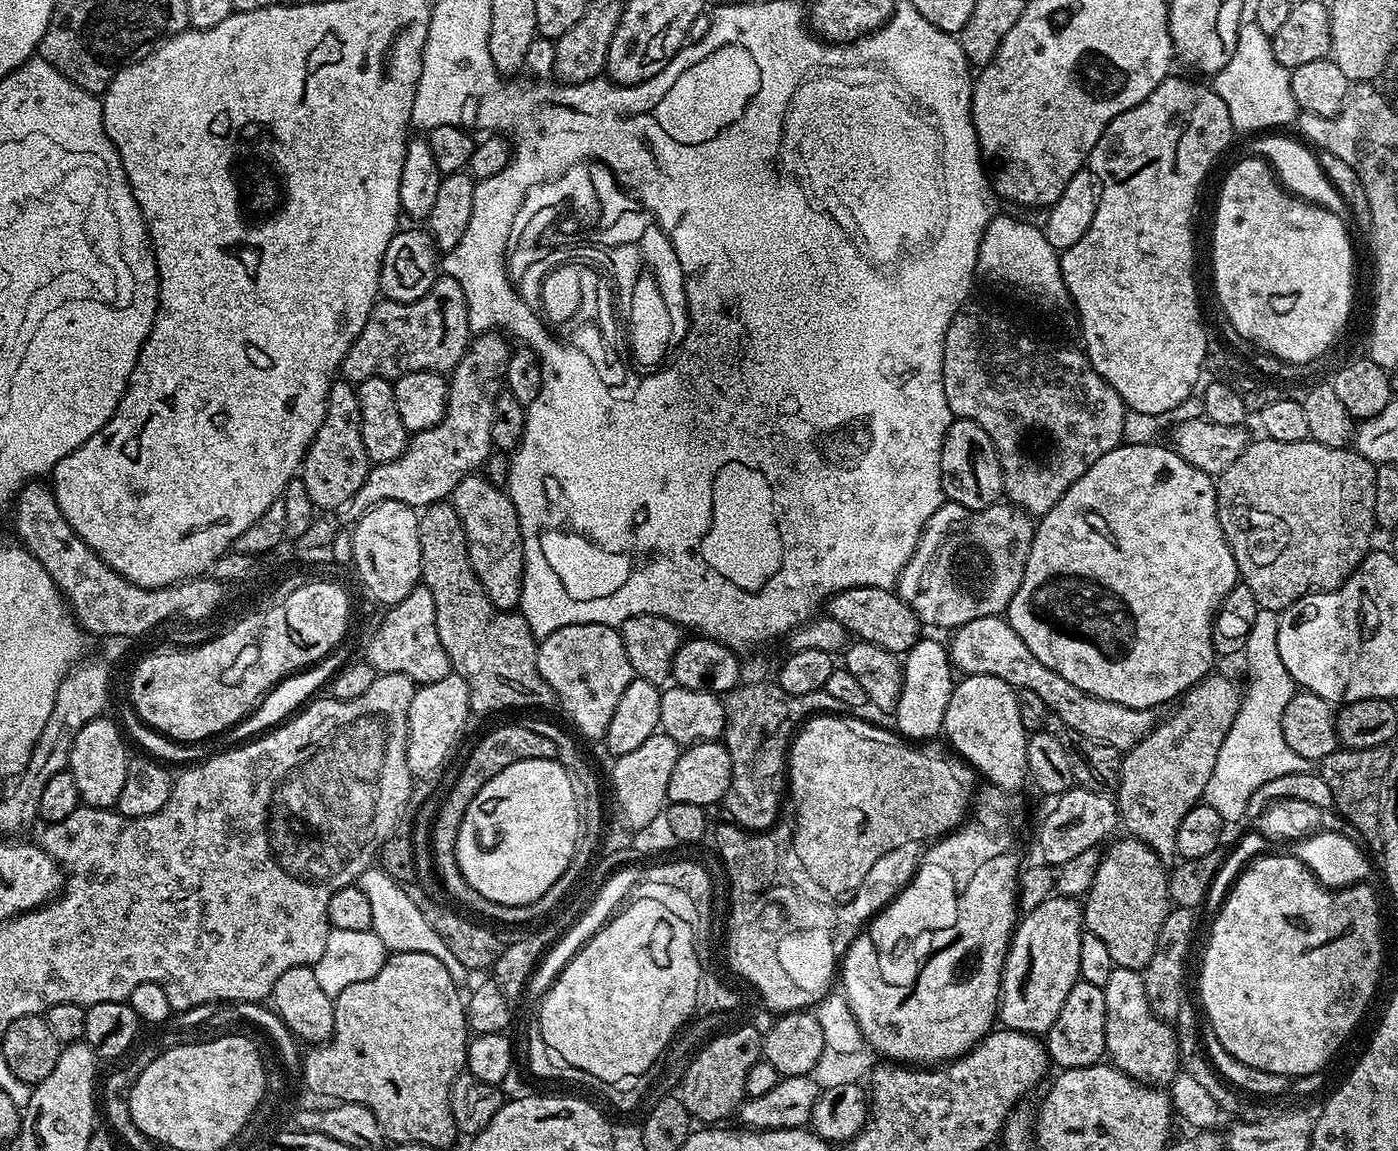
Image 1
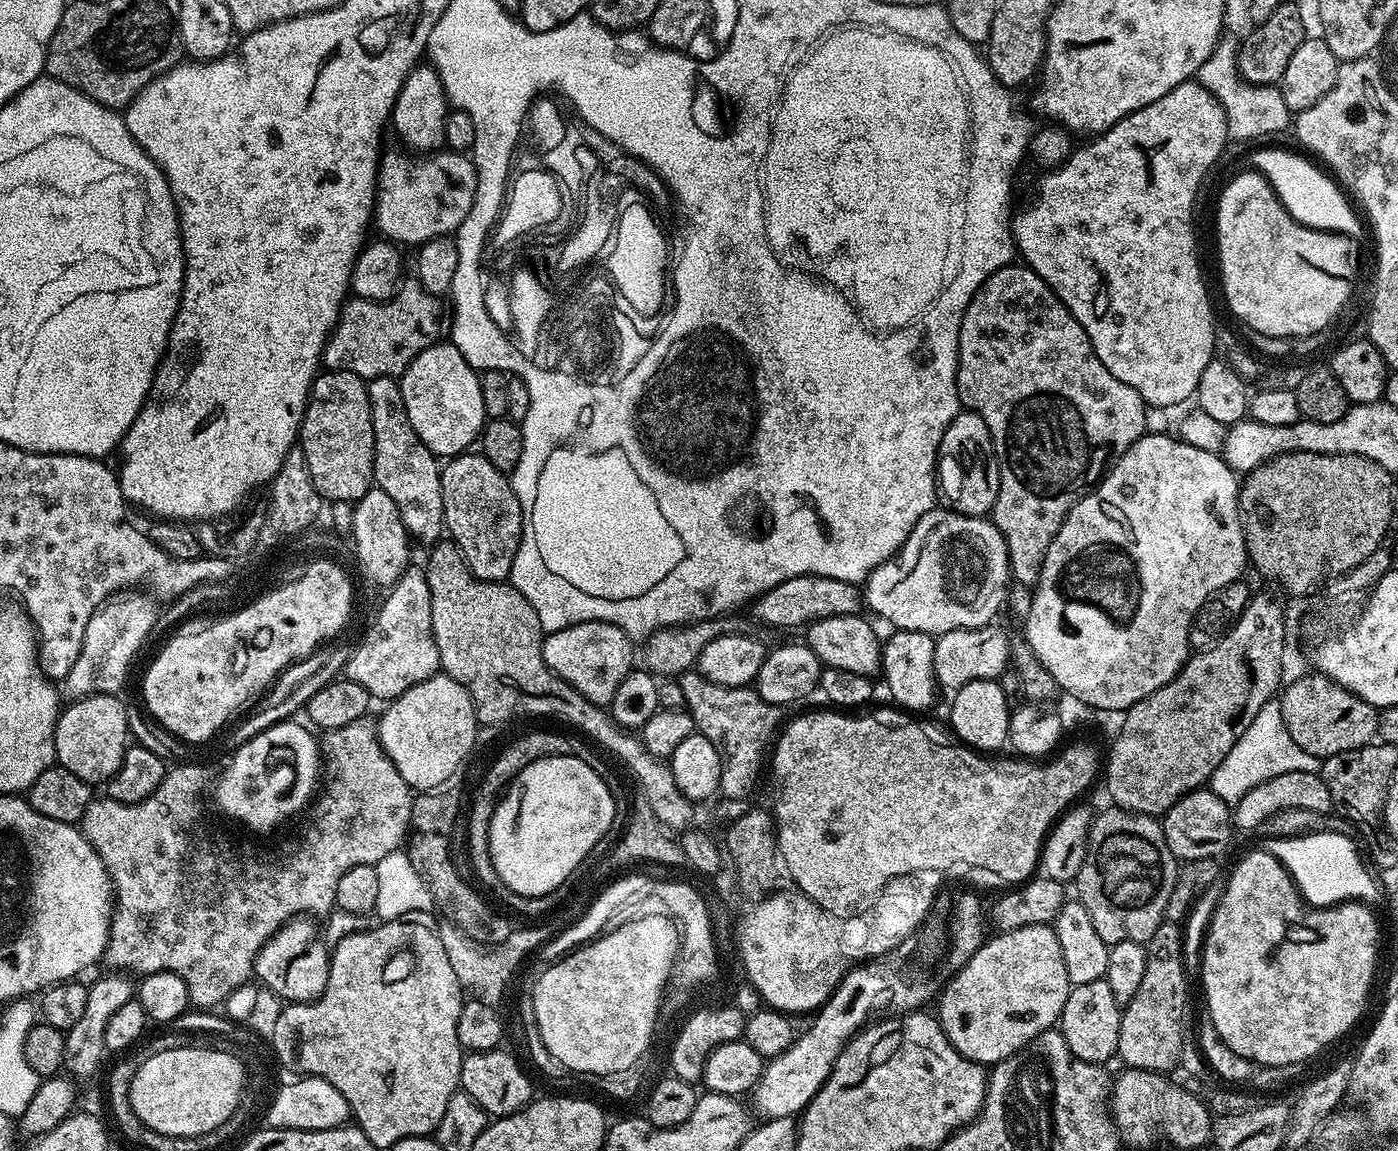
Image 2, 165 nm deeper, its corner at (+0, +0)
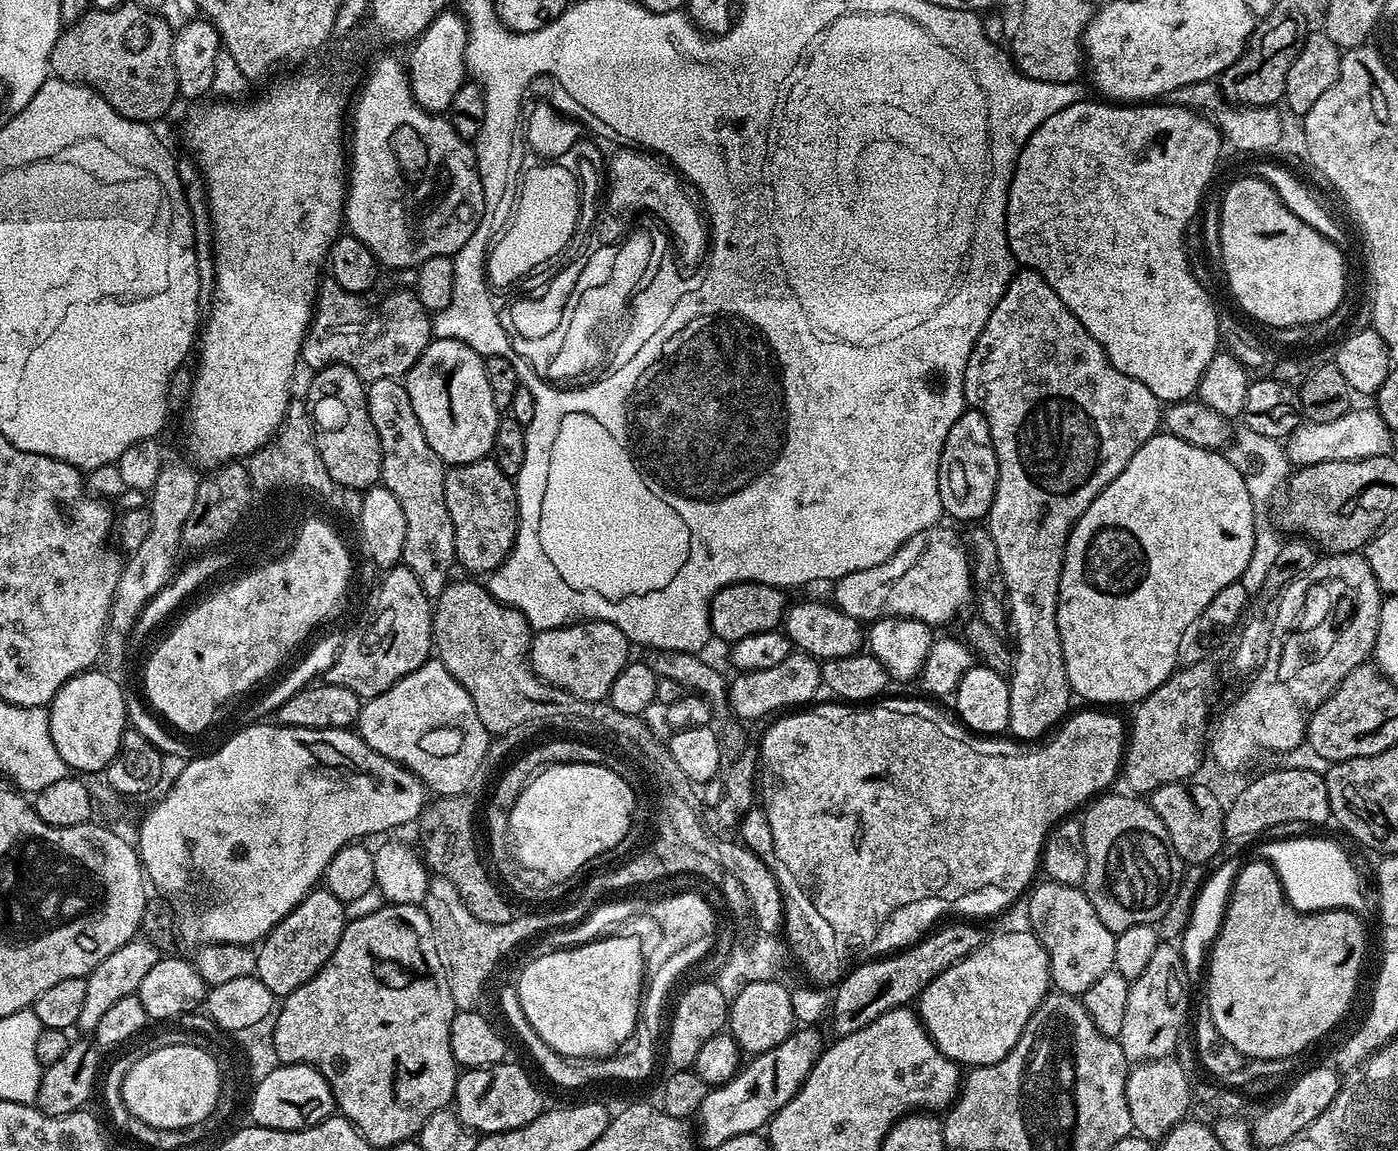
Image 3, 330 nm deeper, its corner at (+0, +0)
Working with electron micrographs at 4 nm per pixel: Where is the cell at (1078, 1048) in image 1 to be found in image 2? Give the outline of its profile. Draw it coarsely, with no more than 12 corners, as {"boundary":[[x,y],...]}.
{"boundary":[[1107,978],[1072,985],[1058,1021],[1070,1054],[1107,1065],[1122,1005]]}

